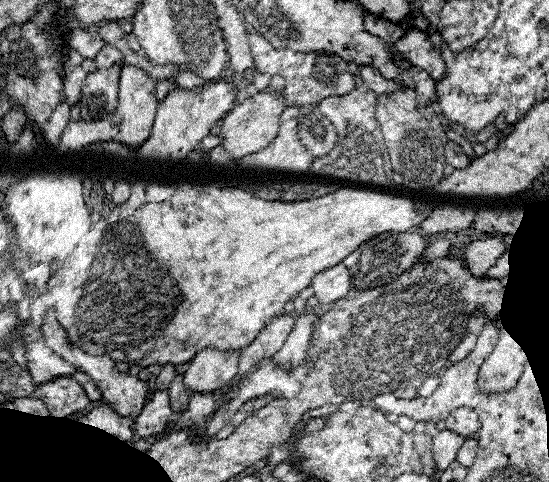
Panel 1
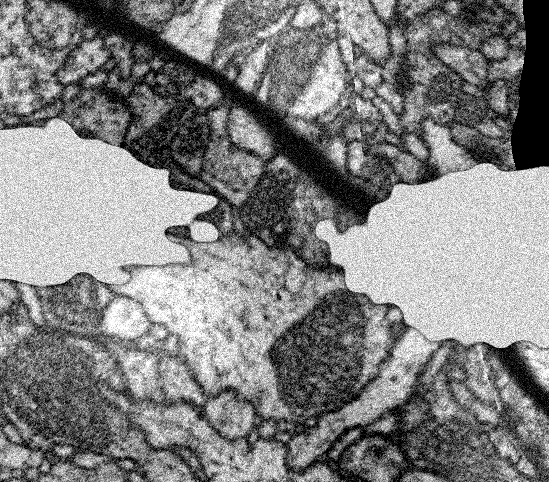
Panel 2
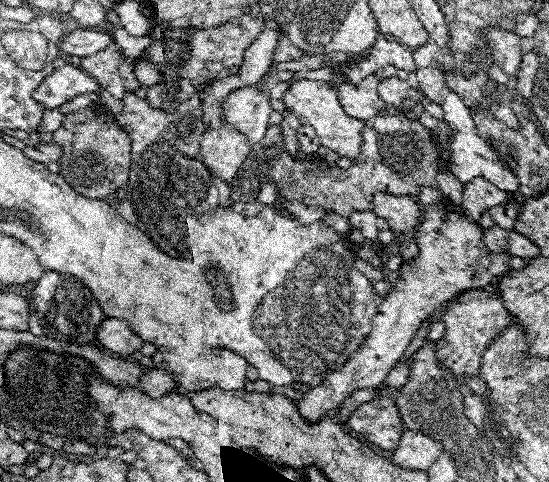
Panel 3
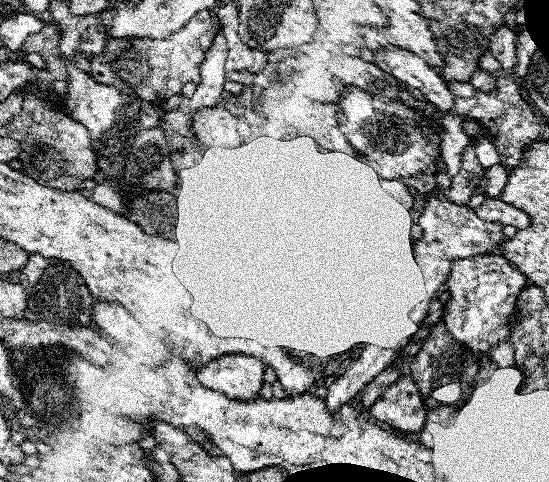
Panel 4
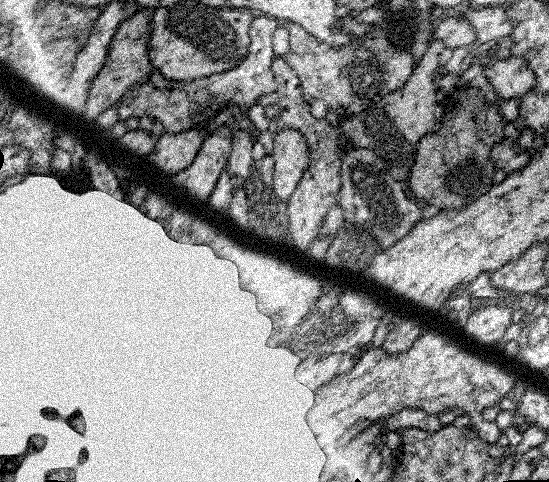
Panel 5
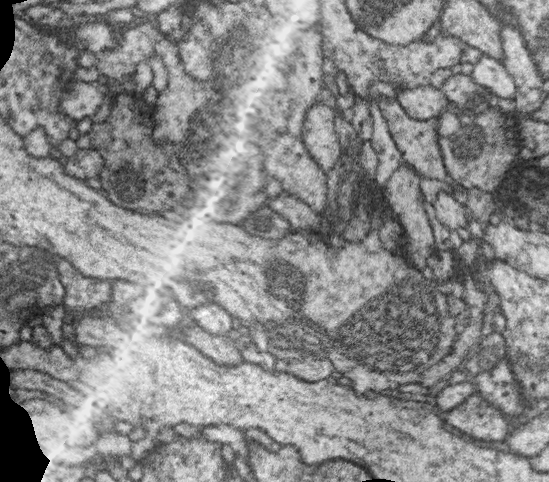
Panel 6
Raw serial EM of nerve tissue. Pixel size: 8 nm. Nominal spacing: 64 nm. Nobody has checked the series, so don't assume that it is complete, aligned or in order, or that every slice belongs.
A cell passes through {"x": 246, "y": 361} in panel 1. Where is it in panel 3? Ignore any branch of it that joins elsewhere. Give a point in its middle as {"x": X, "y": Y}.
{"x": 156, "y": 383}

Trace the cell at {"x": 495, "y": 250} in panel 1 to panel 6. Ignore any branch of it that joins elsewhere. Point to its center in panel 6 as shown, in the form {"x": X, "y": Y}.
{"x": 91, "y": 332}

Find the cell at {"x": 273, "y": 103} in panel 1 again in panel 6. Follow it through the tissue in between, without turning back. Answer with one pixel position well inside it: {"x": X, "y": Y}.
{"x": 320, "y": 136}

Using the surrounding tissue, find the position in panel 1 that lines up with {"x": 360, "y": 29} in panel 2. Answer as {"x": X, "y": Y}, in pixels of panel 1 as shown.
{"x": 105, "y": 5}

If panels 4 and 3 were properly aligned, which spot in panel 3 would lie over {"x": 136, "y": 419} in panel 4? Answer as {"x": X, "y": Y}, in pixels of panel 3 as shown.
{"x": 125, "y": 436}

